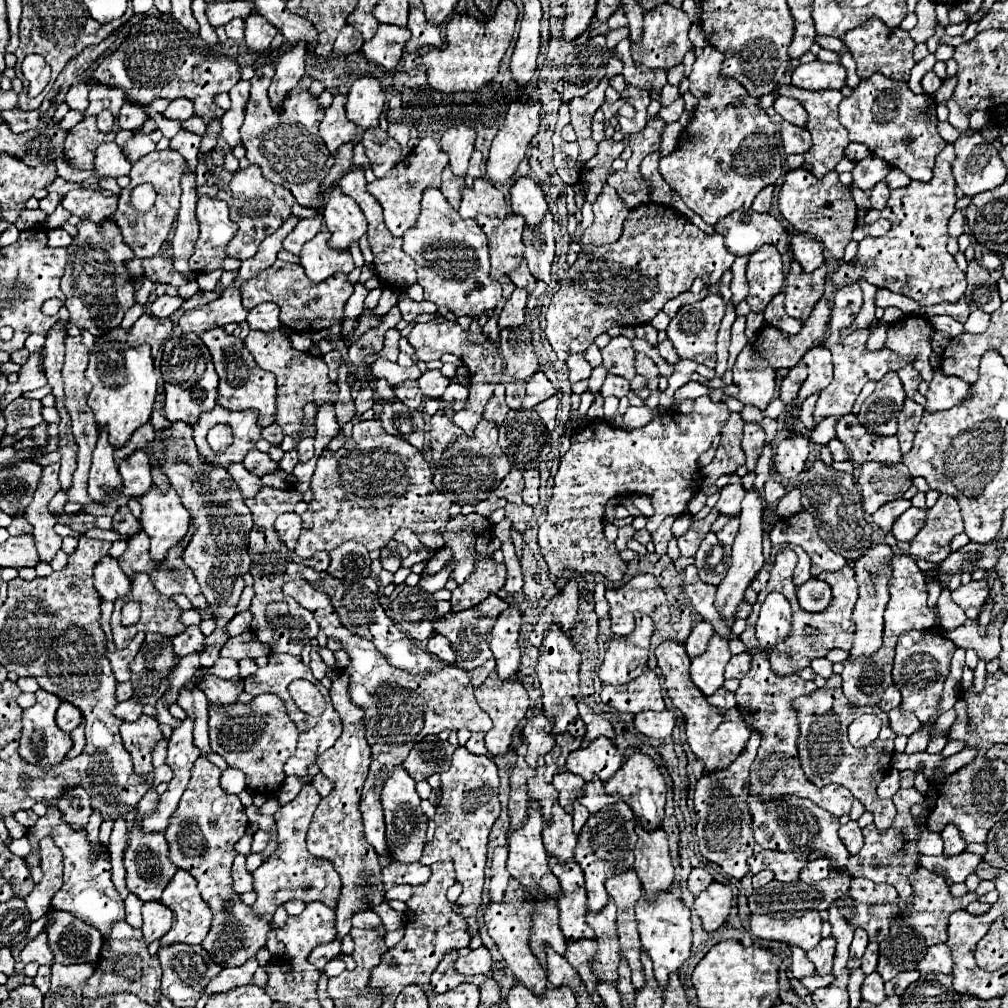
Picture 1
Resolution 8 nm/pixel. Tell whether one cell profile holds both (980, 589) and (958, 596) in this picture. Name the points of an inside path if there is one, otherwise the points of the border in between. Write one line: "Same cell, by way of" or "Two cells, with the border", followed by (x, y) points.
Same cell, by way of (970, 592)

